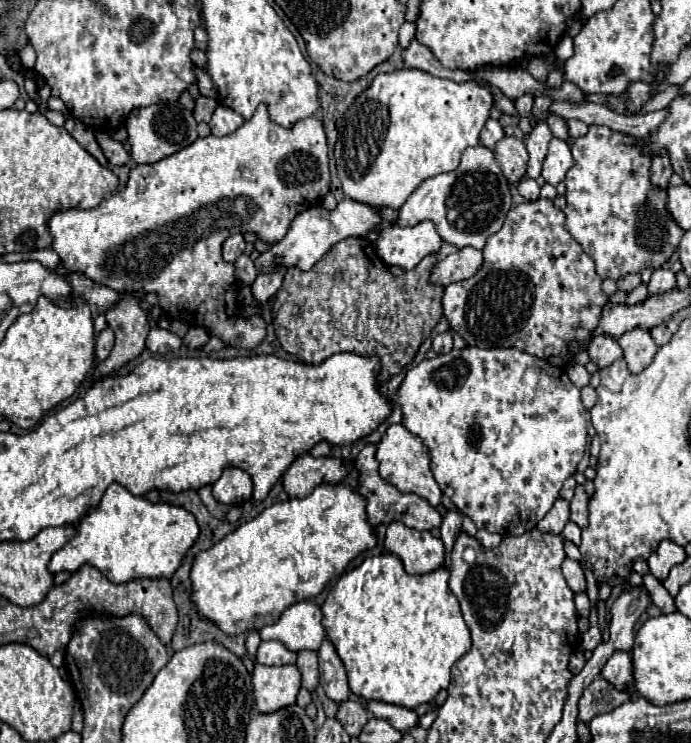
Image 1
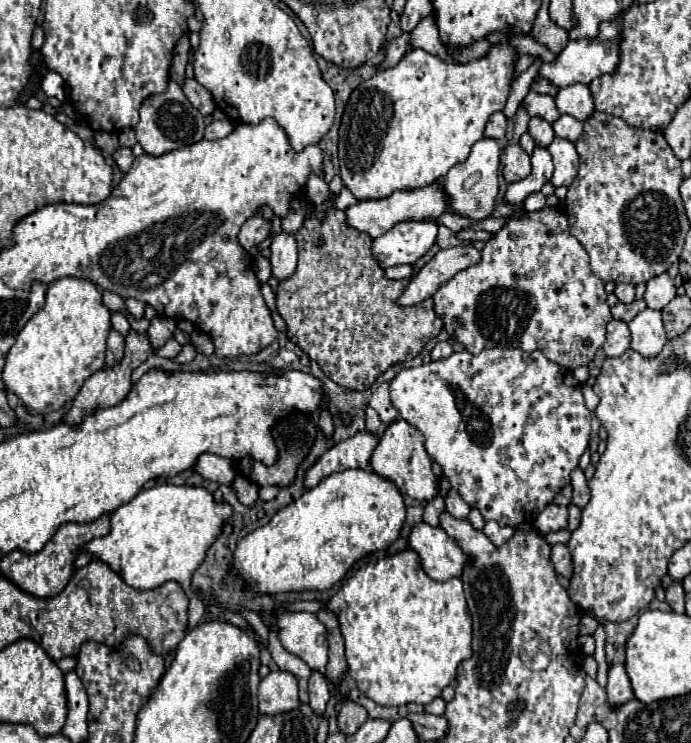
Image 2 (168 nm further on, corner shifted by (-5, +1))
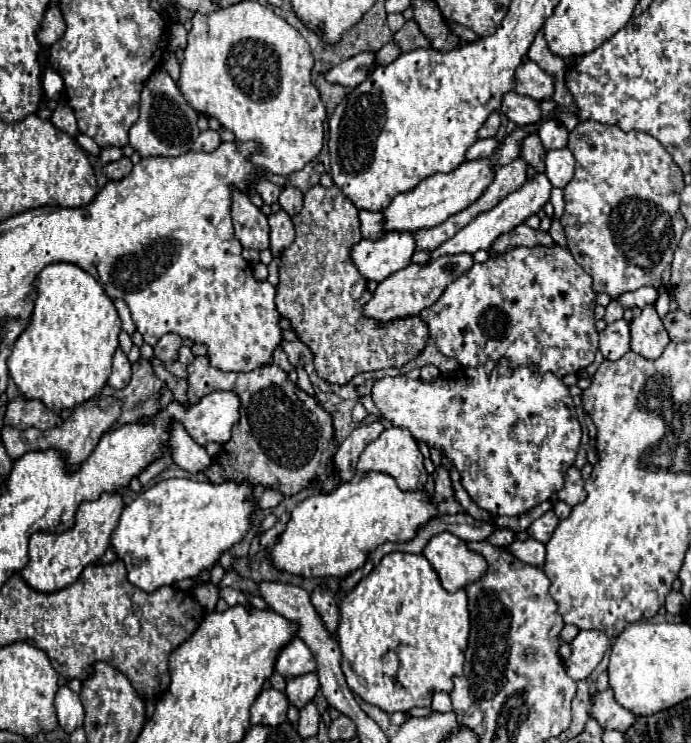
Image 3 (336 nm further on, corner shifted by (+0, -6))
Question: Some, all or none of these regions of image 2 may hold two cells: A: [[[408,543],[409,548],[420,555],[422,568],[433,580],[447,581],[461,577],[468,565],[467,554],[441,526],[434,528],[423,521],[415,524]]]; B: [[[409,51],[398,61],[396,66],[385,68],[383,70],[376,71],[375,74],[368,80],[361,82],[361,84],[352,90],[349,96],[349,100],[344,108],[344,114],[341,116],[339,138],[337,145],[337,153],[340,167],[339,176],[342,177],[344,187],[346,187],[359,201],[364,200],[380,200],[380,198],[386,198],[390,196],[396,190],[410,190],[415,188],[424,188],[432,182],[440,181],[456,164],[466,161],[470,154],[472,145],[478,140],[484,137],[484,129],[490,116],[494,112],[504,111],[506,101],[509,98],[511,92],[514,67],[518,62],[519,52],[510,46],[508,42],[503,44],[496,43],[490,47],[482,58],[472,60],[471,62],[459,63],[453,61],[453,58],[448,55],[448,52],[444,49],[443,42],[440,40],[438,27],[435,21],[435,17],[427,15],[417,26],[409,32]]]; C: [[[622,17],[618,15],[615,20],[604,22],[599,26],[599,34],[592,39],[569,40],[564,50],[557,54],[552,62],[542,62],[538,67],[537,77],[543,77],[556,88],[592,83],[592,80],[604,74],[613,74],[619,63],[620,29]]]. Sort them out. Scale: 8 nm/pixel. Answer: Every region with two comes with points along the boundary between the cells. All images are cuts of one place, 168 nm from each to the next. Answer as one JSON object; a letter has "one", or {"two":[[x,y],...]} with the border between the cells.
{"A":"one","B":{"two":[[409,49],[420,47],[446,61],[452,61]]},"C":"one"}

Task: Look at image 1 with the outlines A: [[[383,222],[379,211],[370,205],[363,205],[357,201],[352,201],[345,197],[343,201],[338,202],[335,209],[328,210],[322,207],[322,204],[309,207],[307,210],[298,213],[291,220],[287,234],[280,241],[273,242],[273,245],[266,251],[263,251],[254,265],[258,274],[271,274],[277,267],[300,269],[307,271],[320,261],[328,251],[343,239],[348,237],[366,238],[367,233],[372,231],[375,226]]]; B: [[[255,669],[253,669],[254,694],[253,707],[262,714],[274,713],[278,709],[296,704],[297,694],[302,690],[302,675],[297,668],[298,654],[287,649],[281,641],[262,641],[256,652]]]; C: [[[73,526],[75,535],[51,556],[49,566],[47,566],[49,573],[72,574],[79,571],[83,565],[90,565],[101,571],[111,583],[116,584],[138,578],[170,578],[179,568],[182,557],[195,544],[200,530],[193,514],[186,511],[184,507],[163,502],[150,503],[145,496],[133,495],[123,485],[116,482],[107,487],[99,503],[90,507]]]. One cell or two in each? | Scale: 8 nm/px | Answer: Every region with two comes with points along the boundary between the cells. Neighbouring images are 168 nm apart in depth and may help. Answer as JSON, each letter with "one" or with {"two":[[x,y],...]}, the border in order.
{"A":"one","B":{"two":[[257,660],[260,664],[266,665],[295,664]]},"C":"one"}

